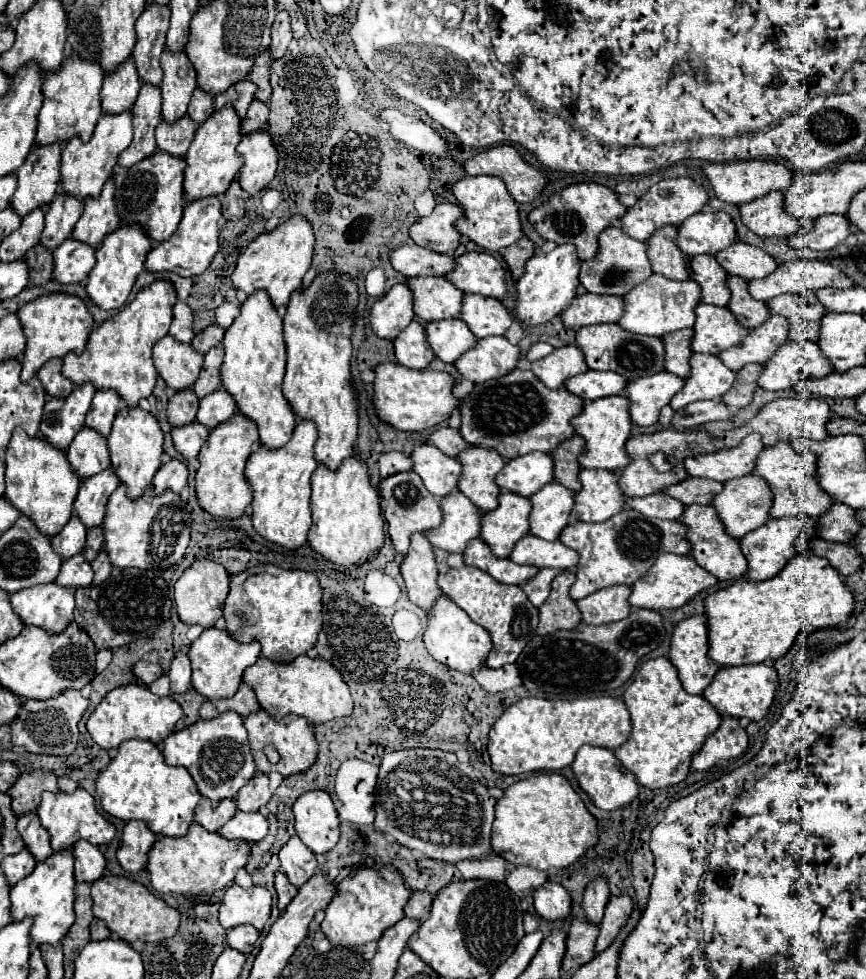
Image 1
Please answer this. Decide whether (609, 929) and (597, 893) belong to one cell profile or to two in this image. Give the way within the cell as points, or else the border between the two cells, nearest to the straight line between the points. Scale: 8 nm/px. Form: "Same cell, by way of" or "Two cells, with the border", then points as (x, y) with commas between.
Two cells, with the border (599, 925), (602, 922), (602, 919), (604, 918), (605, 908), (608, 904), (608, 901), (611, 899), (611, 896)

